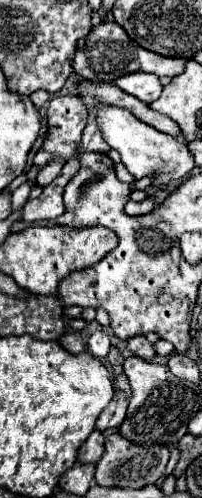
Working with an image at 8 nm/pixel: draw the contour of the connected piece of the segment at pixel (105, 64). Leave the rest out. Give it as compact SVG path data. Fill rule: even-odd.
M112 20L92 26L90 34L86 34L86 38L84 38L84 48L76 48L74 58L72 58L74 72L92 82L114 82L116 78L120 78L128 72L148 72L158 78L162 78L162 76L174 78L174 76L182 74L184 64L186 64L186 60L182 60L182 58L164 58L160 54L140 48L136 42L132 42L128 38L124 28Z

